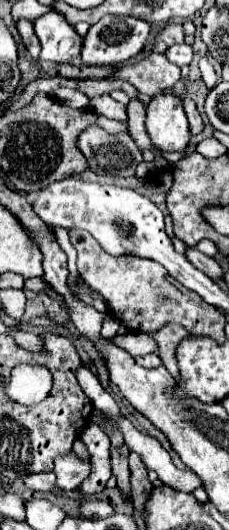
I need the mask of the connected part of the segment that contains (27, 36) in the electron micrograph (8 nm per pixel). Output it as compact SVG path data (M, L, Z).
M19 19L17 21L17 29L19 29L19 35L21 35L25 47L29 49L31 57L37 59L39 53L41 53L41 45L39 45L39 39L37 39L37 35L33 31L33 23L29 19Z

